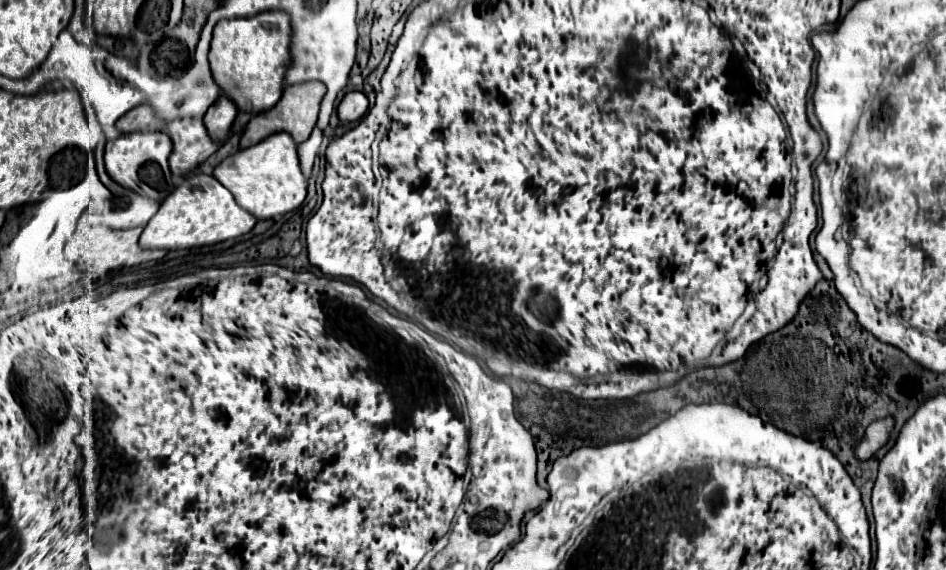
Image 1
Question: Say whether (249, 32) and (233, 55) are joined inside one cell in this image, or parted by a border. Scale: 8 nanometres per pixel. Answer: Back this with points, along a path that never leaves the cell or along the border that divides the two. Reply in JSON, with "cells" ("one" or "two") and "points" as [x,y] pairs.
{"cells":"one","points":[[229,53]]}

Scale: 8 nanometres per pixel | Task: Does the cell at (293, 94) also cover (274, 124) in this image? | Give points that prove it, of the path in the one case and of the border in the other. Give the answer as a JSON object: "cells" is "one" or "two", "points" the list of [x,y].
{"cells":"one","points":[[278,109]]}

